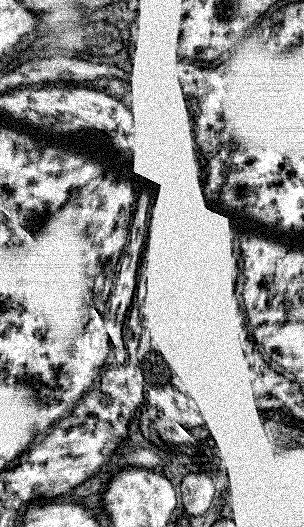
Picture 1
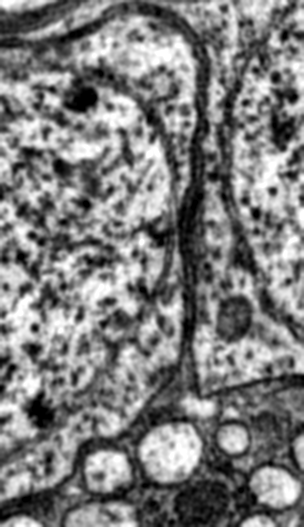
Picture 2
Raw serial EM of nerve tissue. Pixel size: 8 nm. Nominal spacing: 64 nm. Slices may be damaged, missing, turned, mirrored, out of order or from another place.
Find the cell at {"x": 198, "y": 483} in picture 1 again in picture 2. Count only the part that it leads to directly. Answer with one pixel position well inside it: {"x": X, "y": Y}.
{"x": 232, "y": 439}

